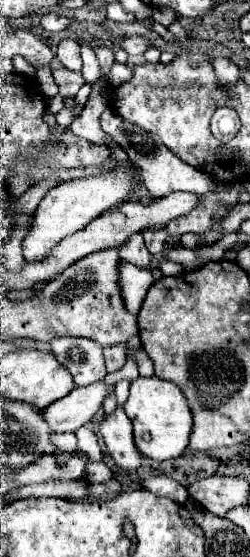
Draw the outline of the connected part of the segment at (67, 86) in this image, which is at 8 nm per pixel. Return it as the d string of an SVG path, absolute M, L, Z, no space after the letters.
M60 66L60 68L54 68L52 74L54 74L54 80L56 80L58 88L60 88L62 98L76 96L78 90L84 86L84 78L82 78L80 72L72 72L72 70Z

